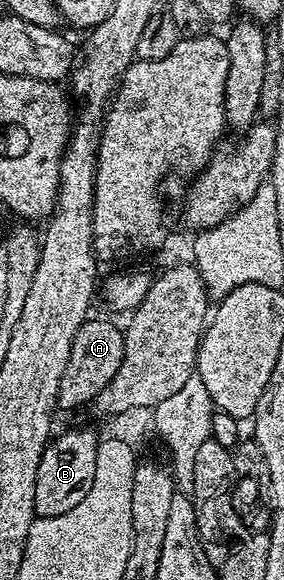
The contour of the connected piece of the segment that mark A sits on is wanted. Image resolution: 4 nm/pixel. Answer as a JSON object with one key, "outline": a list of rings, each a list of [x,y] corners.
{"outline":[[[86,318],[85,324],[75,333],[71,357],[67,357],[67,369],[63,369],[63,377],[59,377],[57,406],[62,412],[85,407],[88,403],[90,406],[99,397],[99,393],[111,385],[111,377],[115,377],[115,373],[119,373],[119,365],[123,365],[124,330],[105,319],[93,318]]]}

